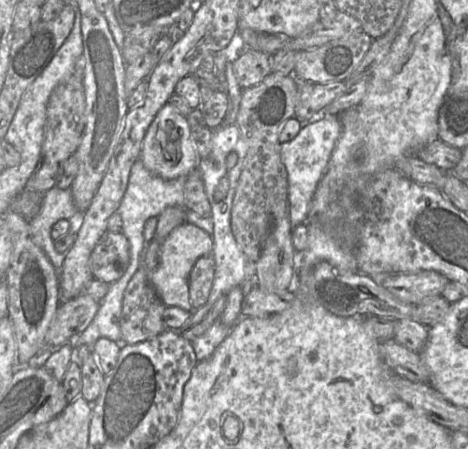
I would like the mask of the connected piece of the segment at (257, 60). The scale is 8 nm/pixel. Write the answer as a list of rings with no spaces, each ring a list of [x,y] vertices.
[[[244,50],[238,55],[227,51],[239,86],[244,90],[259,84],[272,70],[270,56],[257,50]]]

